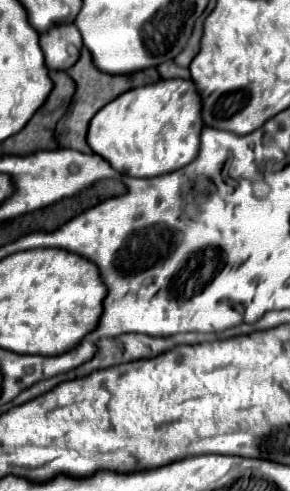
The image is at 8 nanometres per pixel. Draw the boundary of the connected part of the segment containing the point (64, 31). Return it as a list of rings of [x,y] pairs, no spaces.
[[[59,25],[57,29],[49,29],[39,39],[41,51],[45,55],[47,69],[69,69],[75,65],[81,53],[81,33],[75,25]]]

